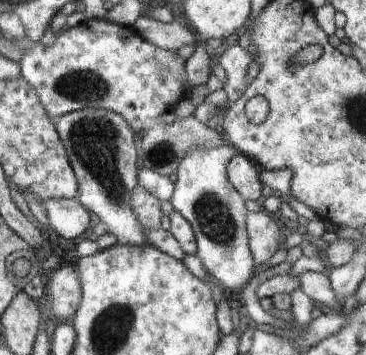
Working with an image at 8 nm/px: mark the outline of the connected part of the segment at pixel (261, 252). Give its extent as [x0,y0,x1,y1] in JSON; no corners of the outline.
[247,210,283,265]

